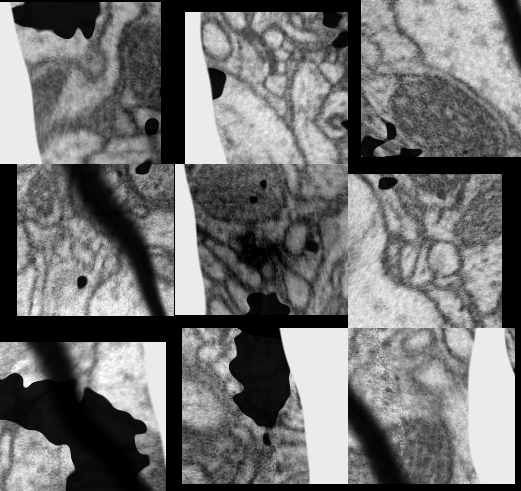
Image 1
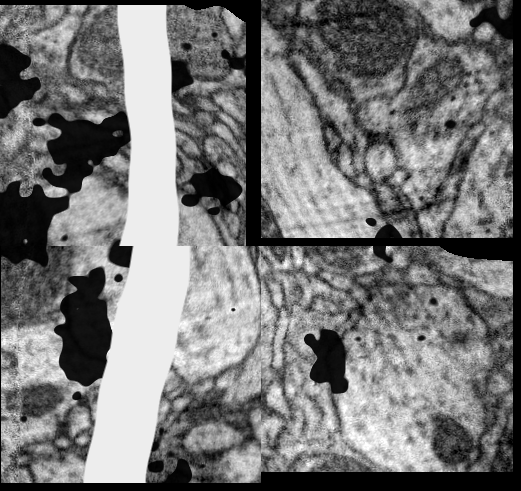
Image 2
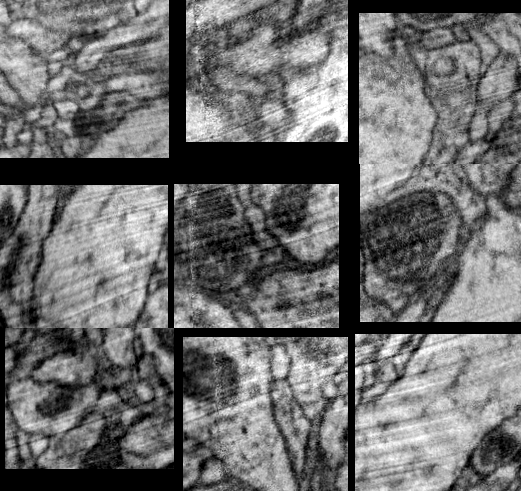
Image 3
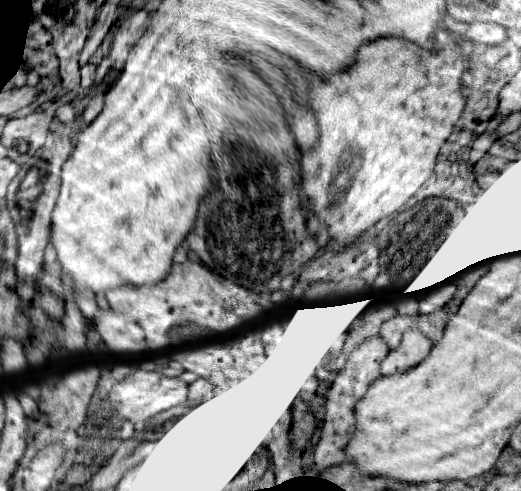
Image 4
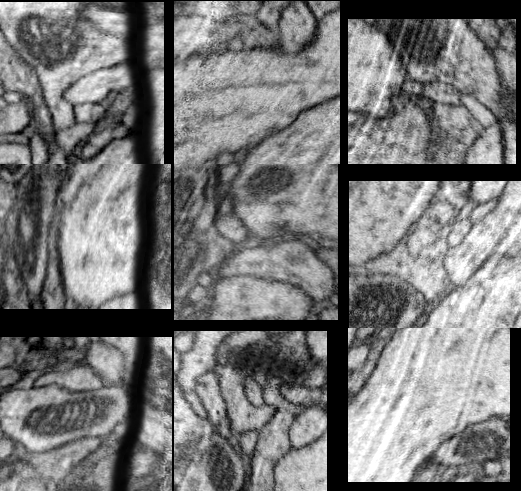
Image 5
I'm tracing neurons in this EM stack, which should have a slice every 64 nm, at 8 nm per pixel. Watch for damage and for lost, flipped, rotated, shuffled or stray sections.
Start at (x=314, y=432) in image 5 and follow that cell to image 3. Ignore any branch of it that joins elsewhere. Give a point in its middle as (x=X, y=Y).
(x=386, y=376)

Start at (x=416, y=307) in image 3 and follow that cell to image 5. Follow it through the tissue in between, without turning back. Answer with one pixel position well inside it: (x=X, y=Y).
(x=353, y=359)

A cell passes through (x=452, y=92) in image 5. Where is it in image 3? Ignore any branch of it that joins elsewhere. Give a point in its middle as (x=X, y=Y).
(x=436, y=38)

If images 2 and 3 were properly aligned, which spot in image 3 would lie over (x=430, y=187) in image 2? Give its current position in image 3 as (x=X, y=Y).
(x=302, y=401)

